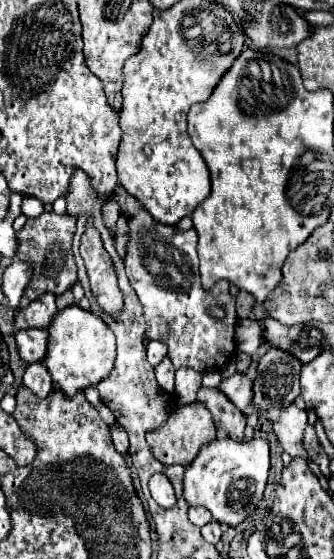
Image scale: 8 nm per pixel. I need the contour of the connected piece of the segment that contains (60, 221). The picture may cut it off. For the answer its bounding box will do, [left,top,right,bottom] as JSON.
[16,212,78,308]

